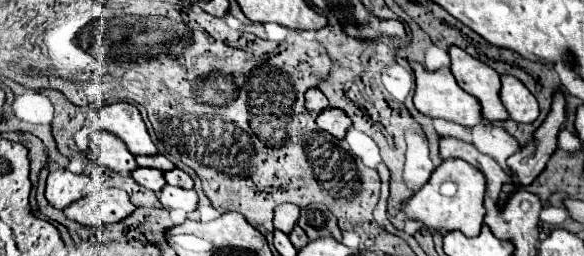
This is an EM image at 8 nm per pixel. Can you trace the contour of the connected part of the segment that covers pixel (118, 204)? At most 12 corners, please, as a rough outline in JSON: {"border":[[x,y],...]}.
{"border":[[103,188],[65,208],[83,226],[107,226],[135,212],[125,190]]}

